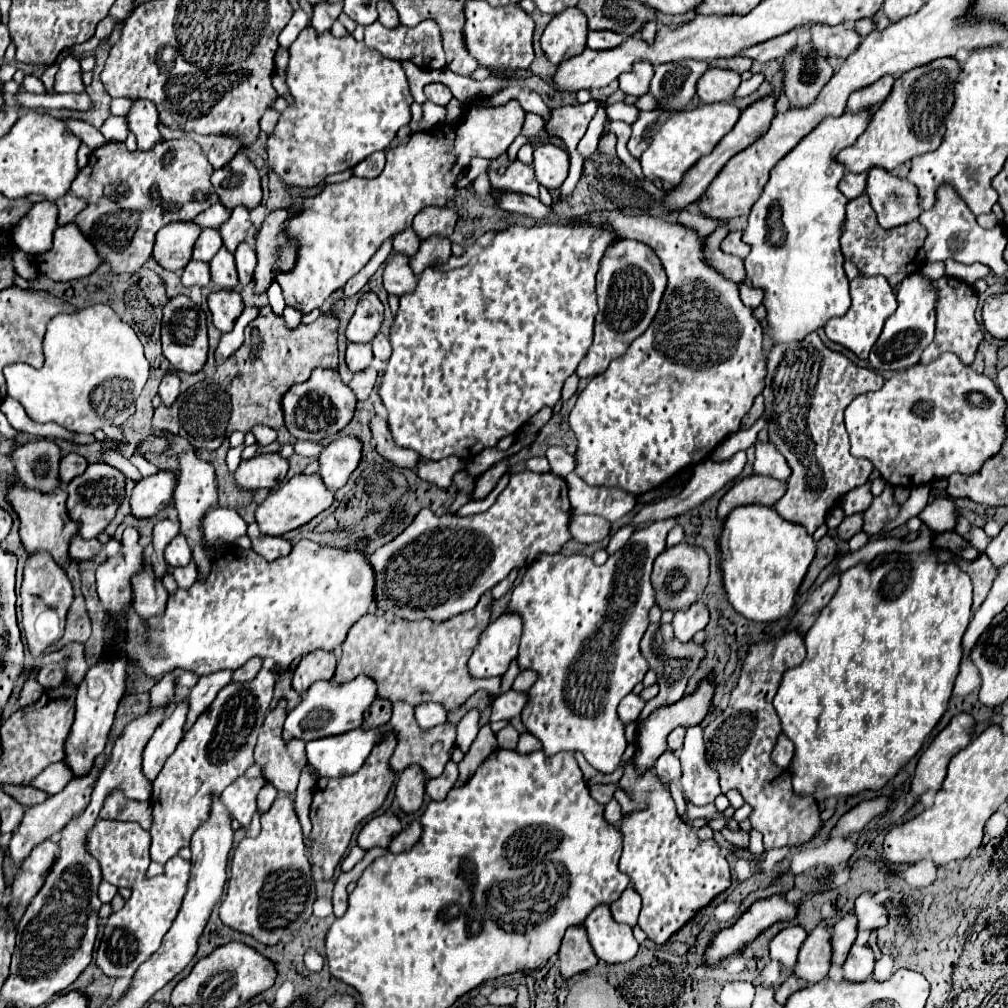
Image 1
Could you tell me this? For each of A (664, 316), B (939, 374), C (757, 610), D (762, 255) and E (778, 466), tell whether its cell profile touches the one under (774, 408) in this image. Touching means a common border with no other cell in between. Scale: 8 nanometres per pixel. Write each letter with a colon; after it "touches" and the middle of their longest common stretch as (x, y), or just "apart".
A: touches (765, 377)
B: touches (847, 431)
C: touches (791, 521)
D: touches (795, 340)
E: touches (784, 457)

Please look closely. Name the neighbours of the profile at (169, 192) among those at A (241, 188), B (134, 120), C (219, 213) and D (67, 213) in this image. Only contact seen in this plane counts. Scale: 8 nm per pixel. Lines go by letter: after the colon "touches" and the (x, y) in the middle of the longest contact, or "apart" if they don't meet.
A: touches (213, 187)
B: touches (149, 149)
C: touches (204, 210)
D: touches (82, 197)

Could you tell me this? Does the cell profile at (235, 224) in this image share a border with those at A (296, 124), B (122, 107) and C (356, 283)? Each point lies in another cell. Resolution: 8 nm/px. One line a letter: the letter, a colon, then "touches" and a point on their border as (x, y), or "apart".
A: apart
B: apart
C: apart

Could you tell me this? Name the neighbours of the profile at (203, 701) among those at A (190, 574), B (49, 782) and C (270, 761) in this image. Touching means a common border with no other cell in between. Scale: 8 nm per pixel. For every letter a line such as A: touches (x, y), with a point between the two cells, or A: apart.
A: apart
B: apart
C: apart

